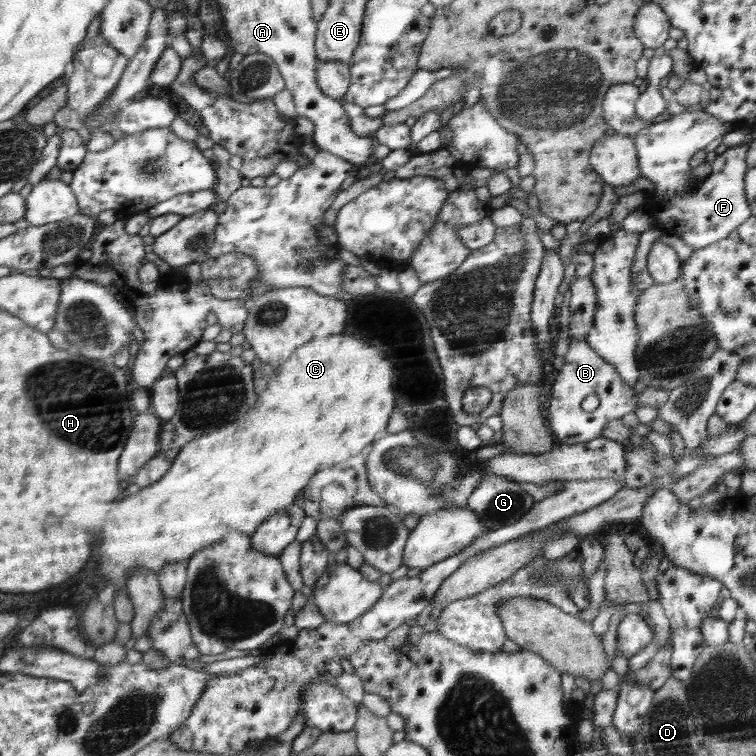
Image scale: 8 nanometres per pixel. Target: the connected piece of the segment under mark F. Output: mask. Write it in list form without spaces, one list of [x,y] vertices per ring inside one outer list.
[[[704,110],[684,111],[668,120],[652,122],[652,125],[634,136],[643,177],[654,184],[654,190],[647,196],[650,203],[644,205],[650,218],[664,233],[682,238],[692,250],[726,239],[754,214],[748,206],[744,190],[749,144],[730,147],[717,155],[712,163],[713,171],[708,177],[698,187],[688,187],[692,156],[717,137],[725,135],[730,127],[734,127],[731,122],[722,122]]]

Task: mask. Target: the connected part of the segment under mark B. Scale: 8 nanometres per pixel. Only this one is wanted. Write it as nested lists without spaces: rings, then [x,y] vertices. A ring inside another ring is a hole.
[[[572,341],[564,356],[564,368],[559,371],[544,402],[544,412],[552,435],[562,445],[588,443],[603,436],[612,419],[620,419],[624,414],[636,410],[636,394],[632,386],[624,383],[615,366],[600,357],[586,341]],[[596,394],[599,406],[592,412],[582,409],[580,404],[586,396]]]

